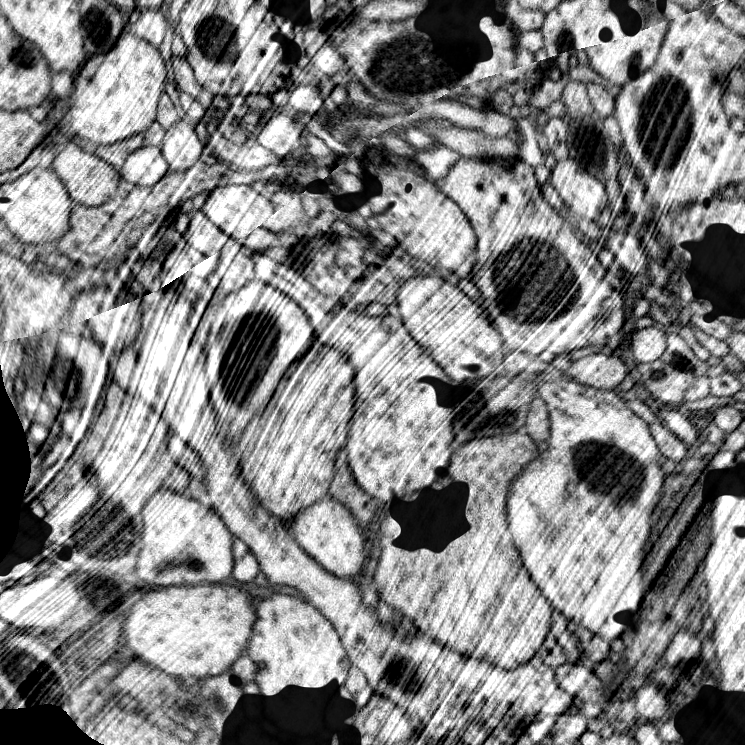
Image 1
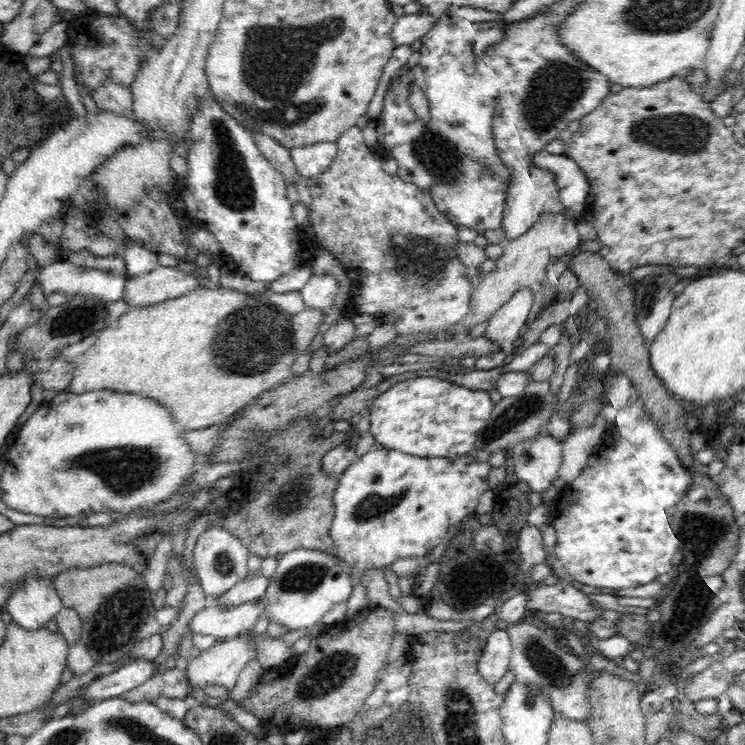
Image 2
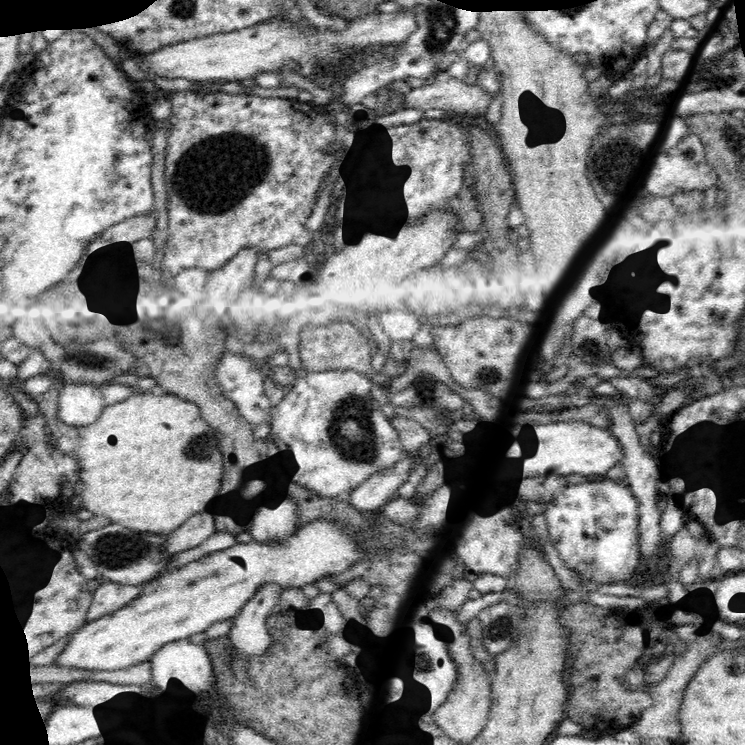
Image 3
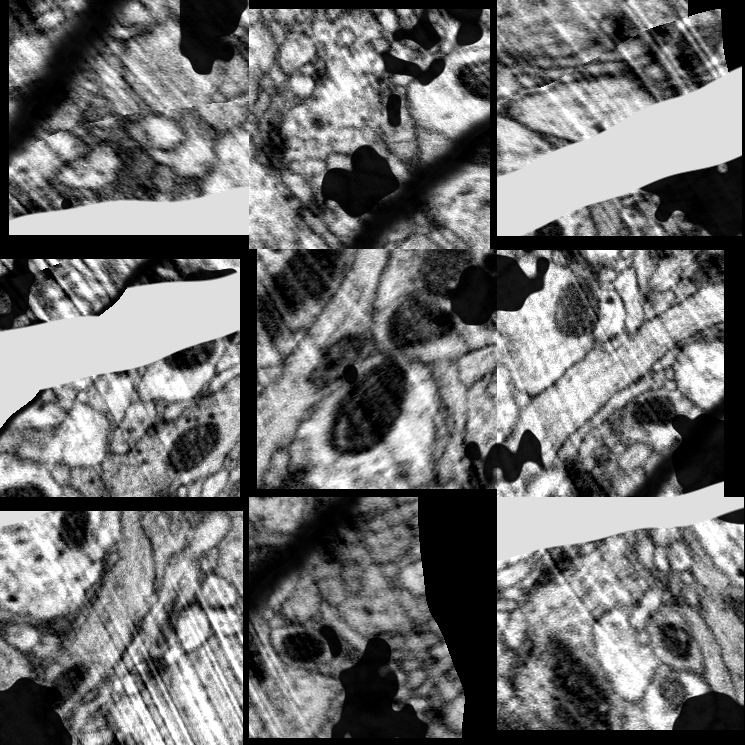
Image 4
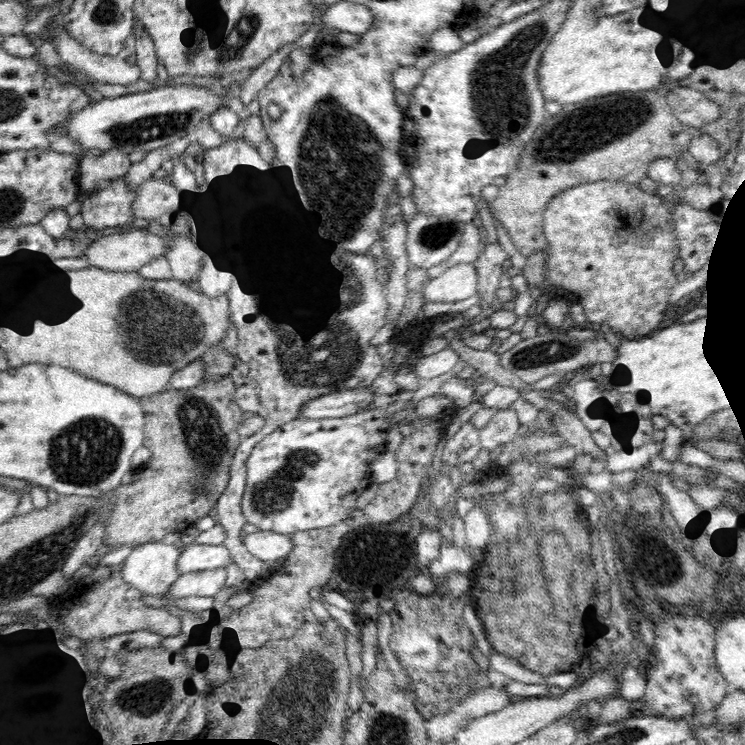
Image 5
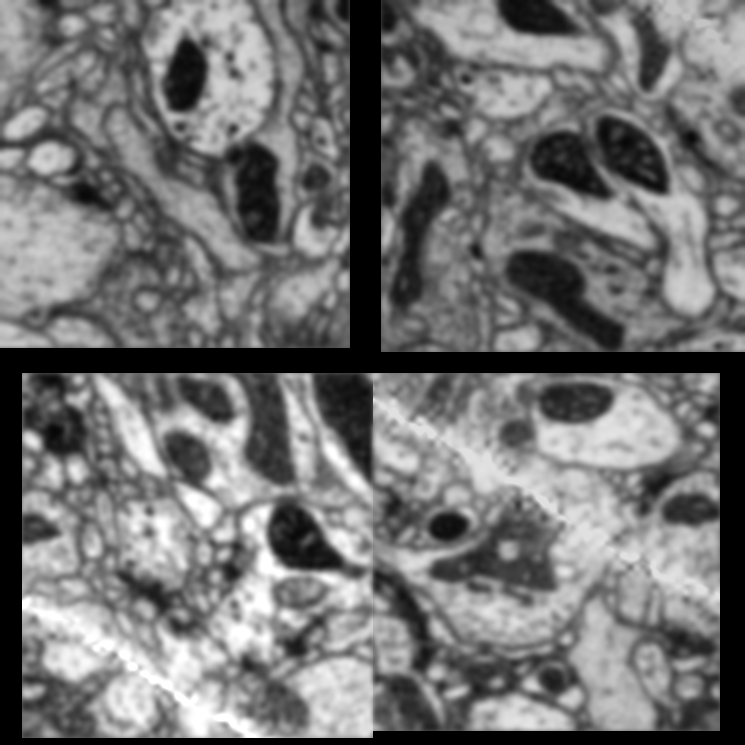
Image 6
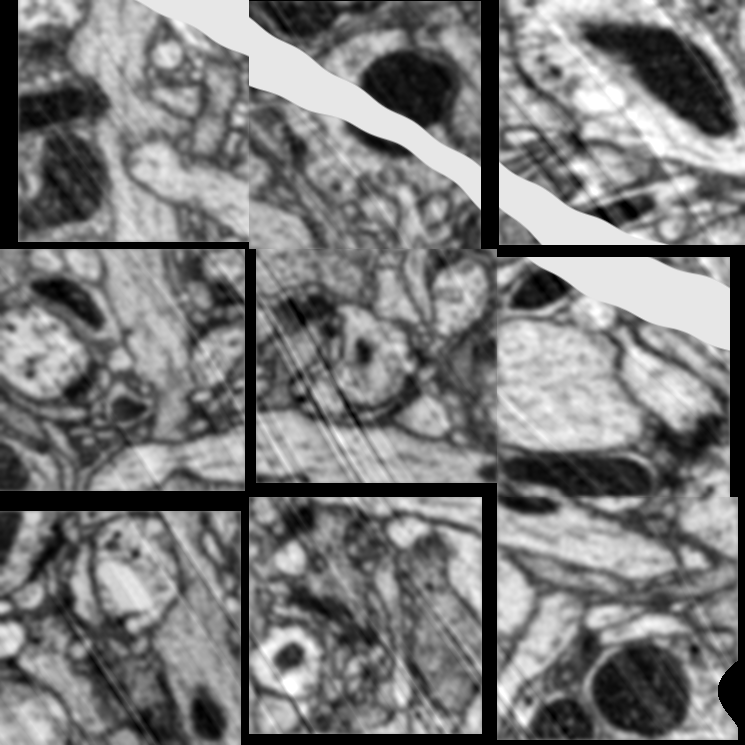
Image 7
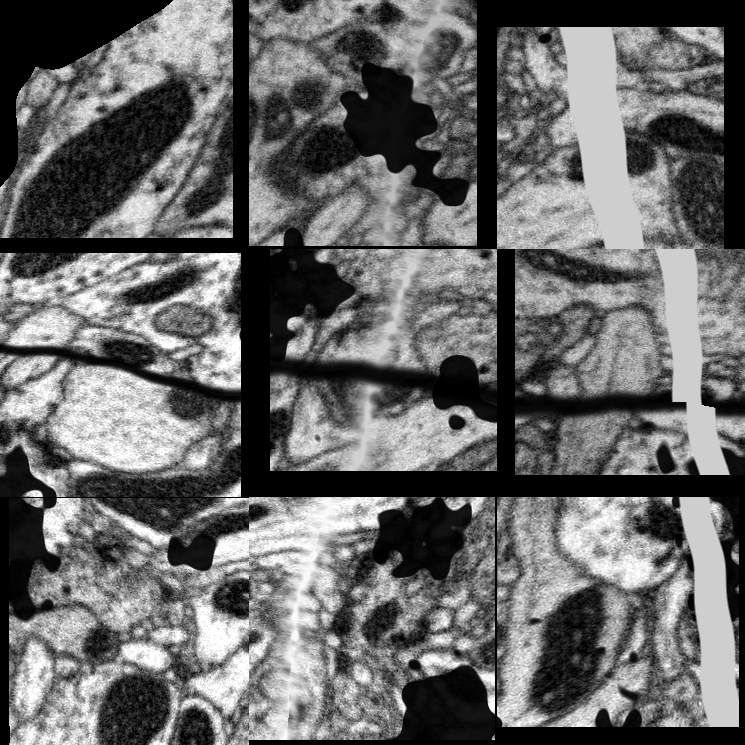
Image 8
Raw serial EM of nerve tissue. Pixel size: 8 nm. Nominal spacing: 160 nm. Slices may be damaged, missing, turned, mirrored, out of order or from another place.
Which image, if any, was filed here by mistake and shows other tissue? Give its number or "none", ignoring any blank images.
1

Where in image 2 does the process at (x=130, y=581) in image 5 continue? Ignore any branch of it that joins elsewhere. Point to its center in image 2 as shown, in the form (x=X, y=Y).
(x=220, y=562)

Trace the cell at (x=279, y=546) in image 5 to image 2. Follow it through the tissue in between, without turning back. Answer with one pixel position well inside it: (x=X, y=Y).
(x=303, y=589)

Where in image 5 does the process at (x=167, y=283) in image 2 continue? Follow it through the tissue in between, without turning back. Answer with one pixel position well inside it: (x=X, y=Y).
(x=120, y=254)

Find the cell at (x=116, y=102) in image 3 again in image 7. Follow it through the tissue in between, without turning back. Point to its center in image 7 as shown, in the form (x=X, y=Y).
(x=609, y=34)

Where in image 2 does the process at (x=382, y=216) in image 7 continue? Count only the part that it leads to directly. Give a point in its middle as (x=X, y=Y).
(x=406, y=30)

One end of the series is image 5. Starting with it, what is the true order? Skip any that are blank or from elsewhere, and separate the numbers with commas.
5, 2, 4, 6, 8, 7, 3

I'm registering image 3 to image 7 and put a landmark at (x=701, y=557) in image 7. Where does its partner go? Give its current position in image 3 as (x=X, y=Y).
(x=61, y=646)

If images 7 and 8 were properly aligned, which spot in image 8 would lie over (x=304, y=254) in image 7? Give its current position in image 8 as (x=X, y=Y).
(x=465, y=263)

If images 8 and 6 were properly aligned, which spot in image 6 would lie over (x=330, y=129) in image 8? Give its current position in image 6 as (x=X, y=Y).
(x=179, y=385)

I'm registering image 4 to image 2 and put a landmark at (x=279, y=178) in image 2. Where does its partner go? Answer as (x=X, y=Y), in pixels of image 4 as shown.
(x=439, y=387)

